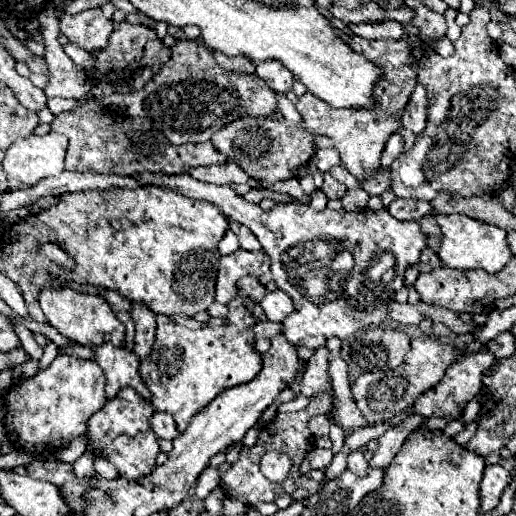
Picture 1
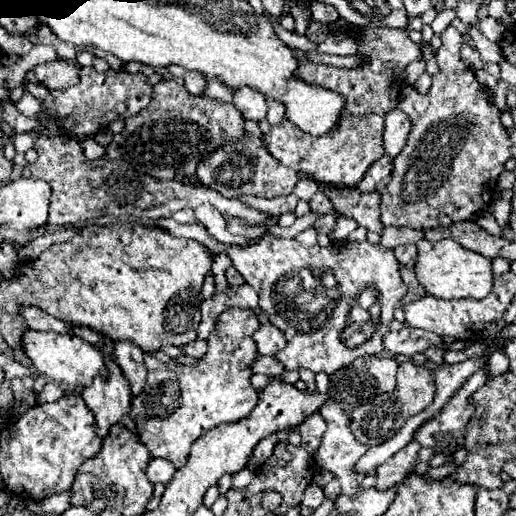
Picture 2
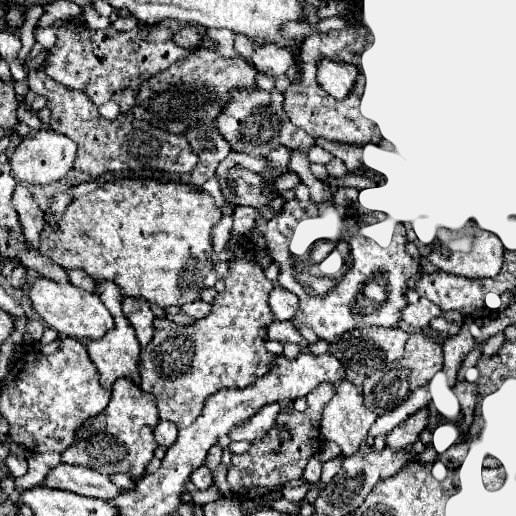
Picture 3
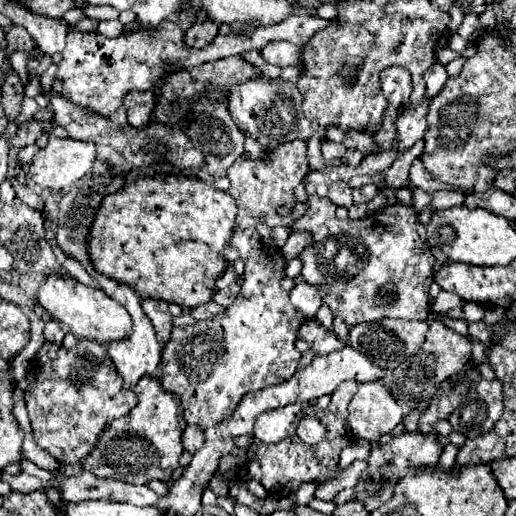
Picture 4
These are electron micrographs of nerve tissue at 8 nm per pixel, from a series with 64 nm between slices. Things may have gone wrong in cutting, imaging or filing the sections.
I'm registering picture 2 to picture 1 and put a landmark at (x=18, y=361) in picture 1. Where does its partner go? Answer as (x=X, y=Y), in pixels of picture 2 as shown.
(x=10, y=409)

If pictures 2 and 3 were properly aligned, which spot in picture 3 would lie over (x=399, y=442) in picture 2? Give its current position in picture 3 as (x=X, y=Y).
(x=405, y=414)

